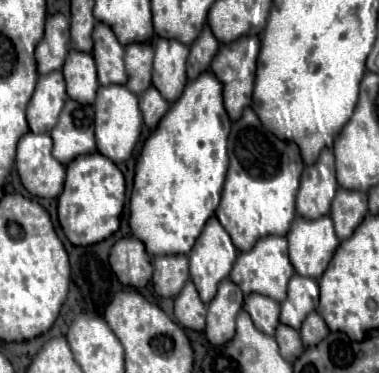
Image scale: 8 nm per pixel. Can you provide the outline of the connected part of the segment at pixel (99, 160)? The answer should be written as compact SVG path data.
M86 154L66 166L66 186L58 198L58 218L74 246L90 246L110 238L120 228L120 214L126 200L126 182L110 158Z

